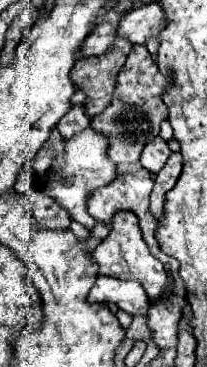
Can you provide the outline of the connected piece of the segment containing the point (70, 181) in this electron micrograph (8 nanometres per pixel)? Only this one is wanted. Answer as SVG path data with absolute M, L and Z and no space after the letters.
M85 128L77 136L63 140L61 134L53 130L49 140L41 146L33 168L41 180L41 186L45 186L41 190L63 206L75 222L83 224L87 230L93 230L97 222L87 212L87 198L93 190L107 186L117 174L117 166L107 158L107 138L93 128Z

